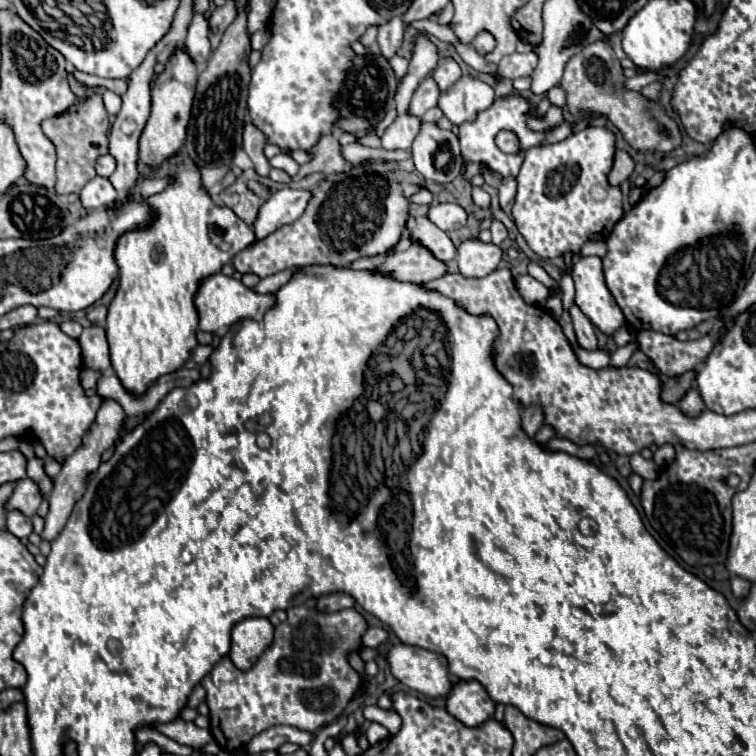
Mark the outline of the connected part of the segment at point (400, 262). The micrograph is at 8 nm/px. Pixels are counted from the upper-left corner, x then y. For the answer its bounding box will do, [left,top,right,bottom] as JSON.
[377,241,447,283]

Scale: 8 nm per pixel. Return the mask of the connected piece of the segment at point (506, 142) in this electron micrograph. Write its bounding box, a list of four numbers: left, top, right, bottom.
[495,131,521,153]

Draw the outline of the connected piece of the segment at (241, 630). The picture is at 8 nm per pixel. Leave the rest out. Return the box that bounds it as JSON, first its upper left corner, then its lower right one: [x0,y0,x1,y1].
[229,617,273,669]

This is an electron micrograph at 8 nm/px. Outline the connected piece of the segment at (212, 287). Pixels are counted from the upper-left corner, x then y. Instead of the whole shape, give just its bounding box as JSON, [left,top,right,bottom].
[193,273,269,333]

